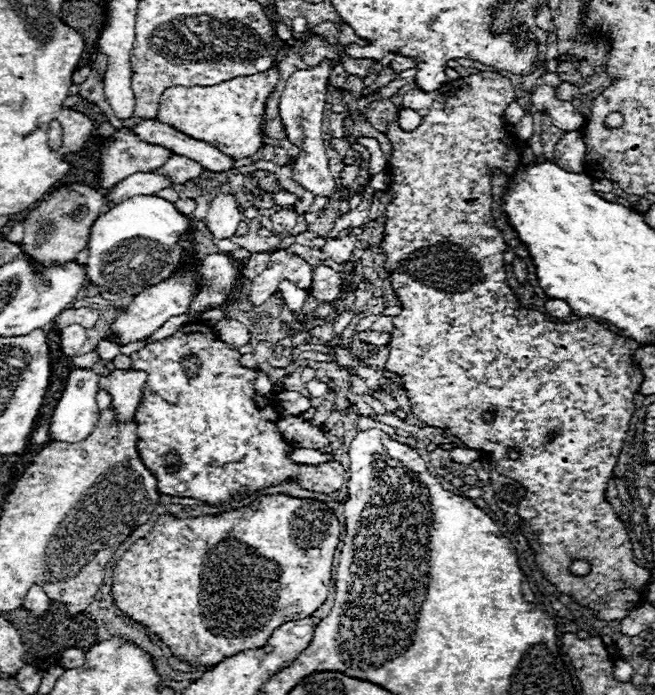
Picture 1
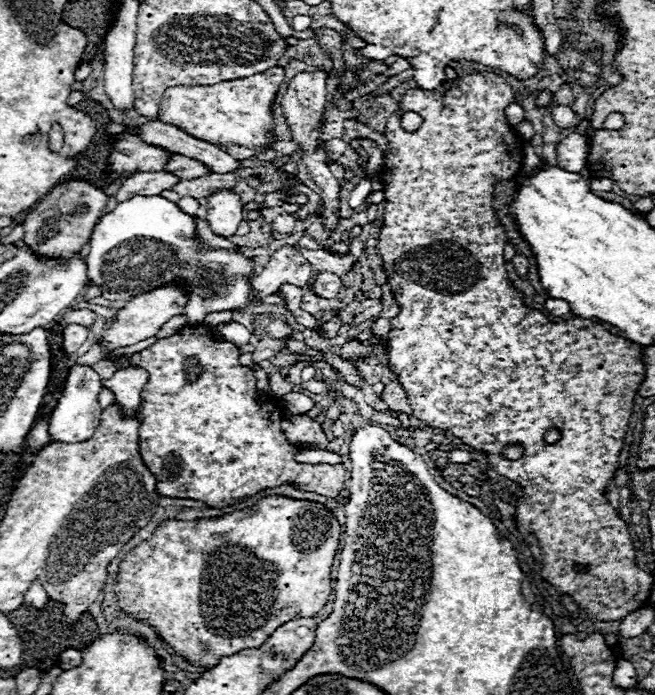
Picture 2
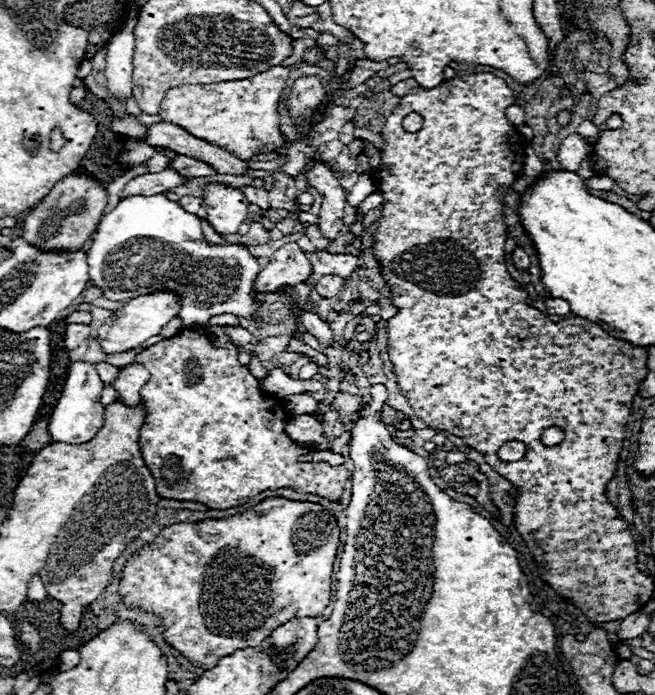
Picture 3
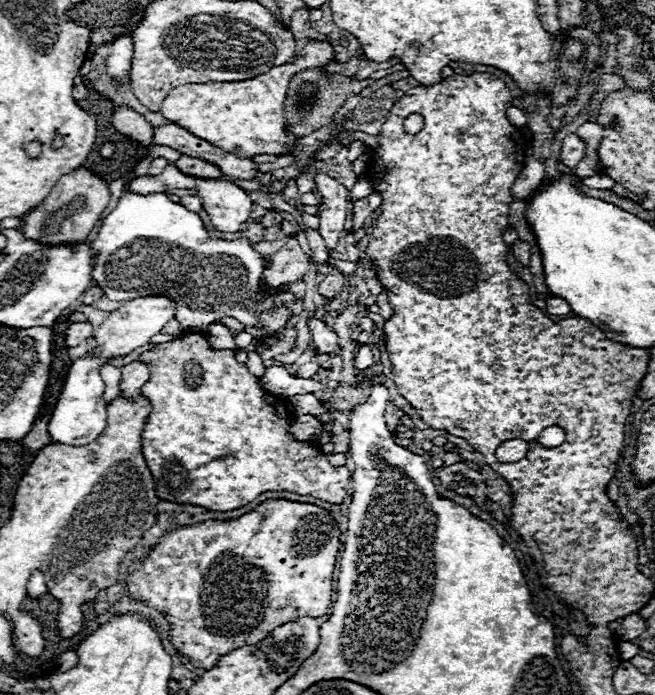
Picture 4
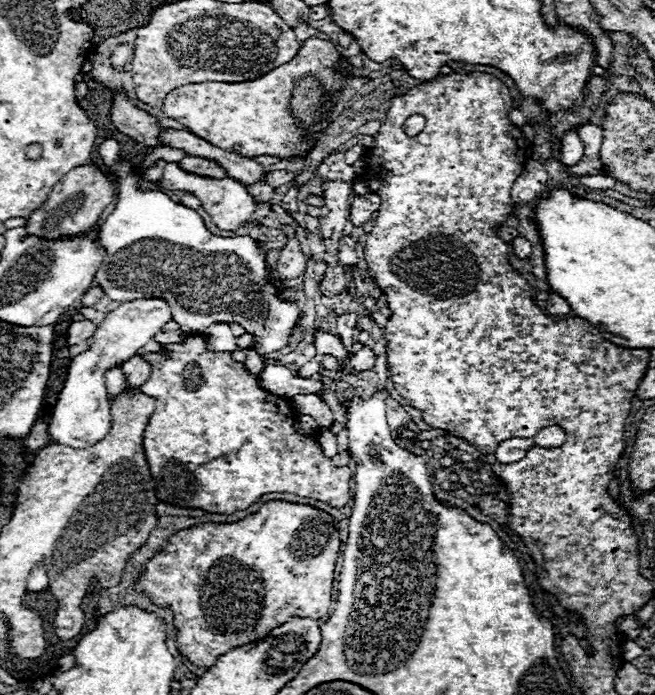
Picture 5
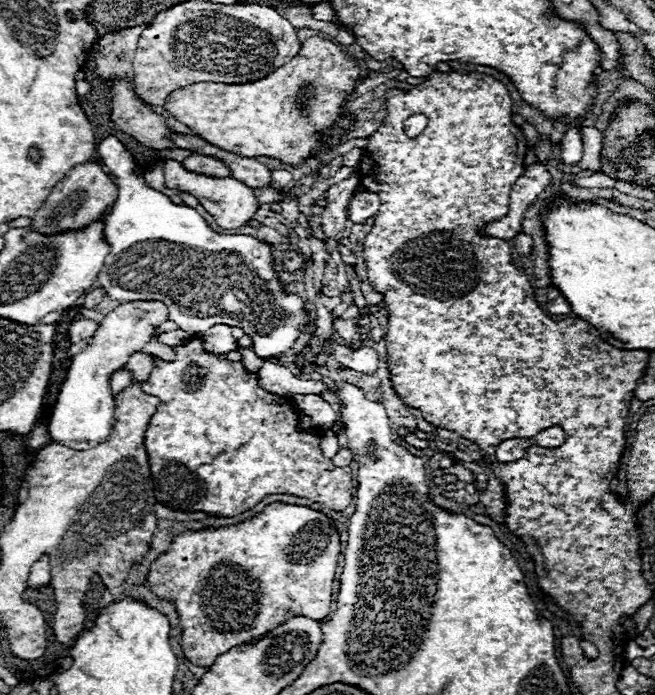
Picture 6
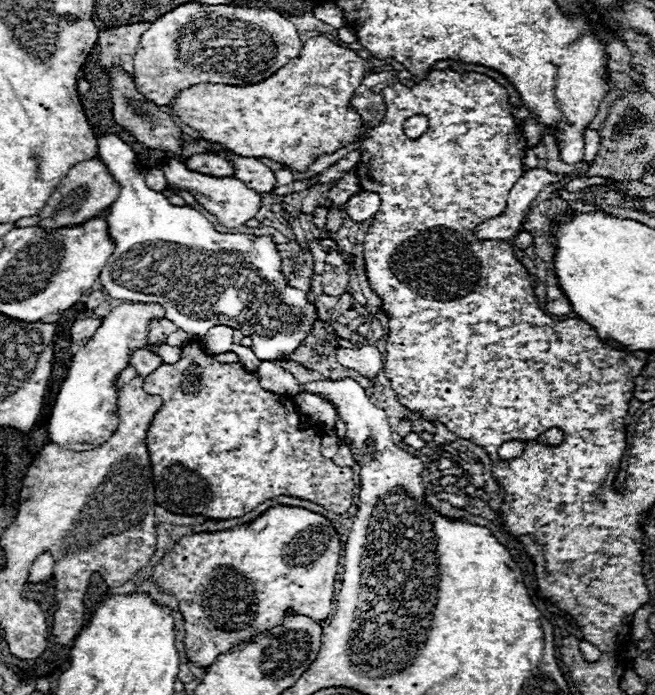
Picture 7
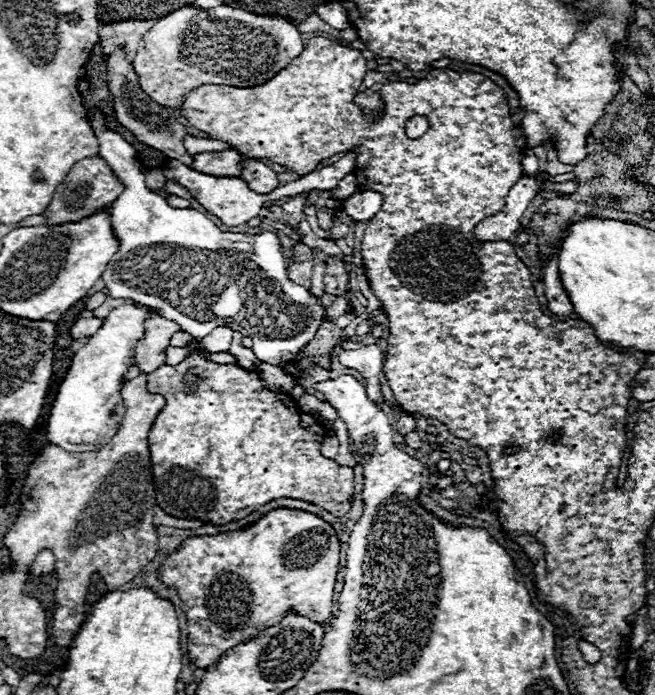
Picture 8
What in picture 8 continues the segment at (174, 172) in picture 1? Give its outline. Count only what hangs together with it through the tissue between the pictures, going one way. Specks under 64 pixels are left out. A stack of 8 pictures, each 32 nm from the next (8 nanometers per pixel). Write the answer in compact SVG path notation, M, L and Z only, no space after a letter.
M224 150L224 152L204 152L196 154L190 168L196 168L200 172L208 172L210 176L238 176L238 160L246 158L236 150Z

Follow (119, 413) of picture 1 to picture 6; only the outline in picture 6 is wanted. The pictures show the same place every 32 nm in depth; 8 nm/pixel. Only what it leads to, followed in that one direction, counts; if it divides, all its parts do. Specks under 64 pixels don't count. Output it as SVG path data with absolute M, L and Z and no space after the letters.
M134 352L128 360L128 364L124 364L124 370L132 372L132 382L146 382L150 372L154 370L154 362L150 358L150 354L142 354L142 352Z

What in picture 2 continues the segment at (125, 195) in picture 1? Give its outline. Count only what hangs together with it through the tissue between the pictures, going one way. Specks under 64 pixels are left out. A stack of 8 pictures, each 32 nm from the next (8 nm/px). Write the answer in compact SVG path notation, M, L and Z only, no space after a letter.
M136 172L134 176L124 180L116 194L116 200L124 202L128 200L128 196L134 194L160 194L162 190L168 190L174 184L178 184L178 178L170 172Z

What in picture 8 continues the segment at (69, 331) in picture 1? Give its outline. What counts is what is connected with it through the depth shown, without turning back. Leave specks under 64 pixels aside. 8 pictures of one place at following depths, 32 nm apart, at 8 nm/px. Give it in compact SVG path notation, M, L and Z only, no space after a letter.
M80 318L74 322L70 334L74 340L80 340L80 338L88 338L92 334L96 334L96 330L102 326L102 320L100 318Z

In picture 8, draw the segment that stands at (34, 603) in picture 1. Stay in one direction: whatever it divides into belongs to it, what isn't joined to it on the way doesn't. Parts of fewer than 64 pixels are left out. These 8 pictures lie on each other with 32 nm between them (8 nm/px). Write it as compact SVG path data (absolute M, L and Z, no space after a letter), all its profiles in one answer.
M42 550L42 552L36 556L36 560L34 560L32 568L30 568L30 576L36 580L36 578L40 578L40 576L50 574L52 568L54 568L54 556L52 556L52 552L50 552L50 550Z

